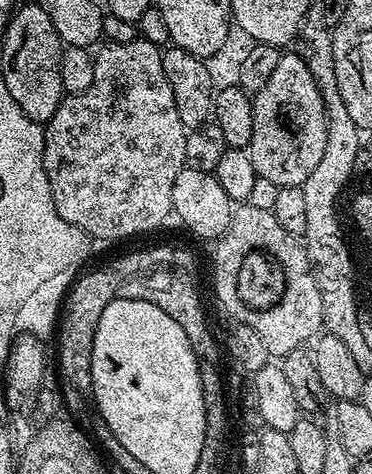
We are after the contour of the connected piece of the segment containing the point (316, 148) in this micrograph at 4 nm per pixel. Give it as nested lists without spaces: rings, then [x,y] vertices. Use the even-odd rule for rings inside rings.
[[[286,52],[279,56],[268,83],[253,94],[252,139],[248,146],[252,167],[256,167],[258,176],[280,187],[301,186],[308,175],[316,171],[316,163],[320,163],[320,155],[324,155],[328,116],[318,81],[312,79],[312,71],[308,71],[297,52]]]

